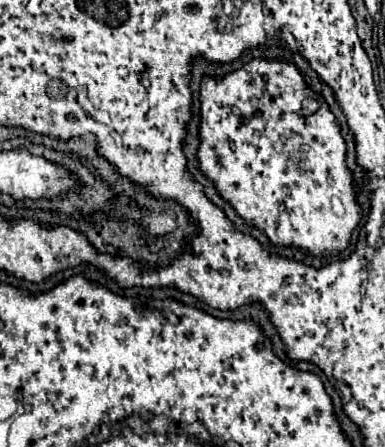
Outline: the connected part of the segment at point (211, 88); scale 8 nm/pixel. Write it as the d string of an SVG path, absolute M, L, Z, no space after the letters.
M251 60L241 70L235 70L227 74L225 78L203 78L201 84L201 146L199 146L199 166L203 174L215 182L219 194L241 214L241 218L255 228L263 230L273 244L281 246L297 246L303 252L315 254L315 256L327 256L327 254L339 254L347 248L351 240L351 232L361 220L361 206L355 202L355 188L351 172L345 166L345 140L339 132L339 126L335 124L335 116L329 108L319 108L317 112L303 116L303 100L313 98L315 92L305 86L305 78L297 70L295 64L287 64L281 60Z

